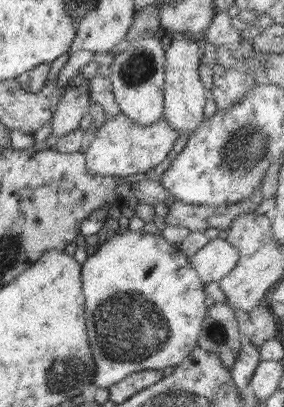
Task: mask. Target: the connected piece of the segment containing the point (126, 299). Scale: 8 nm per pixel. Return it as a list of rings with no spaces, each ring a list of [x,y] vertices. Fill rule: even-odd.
[[[142,229],[116,233],[88,253],[82,264],[81,281],[88,340],[96,363],[96,388],[107,389],[130,373],[146,369],[177,368],[198,346],[208,307],[205,305],[204,283],[189,260],[178,245],[169,244],[161,234],[146,233]]]

